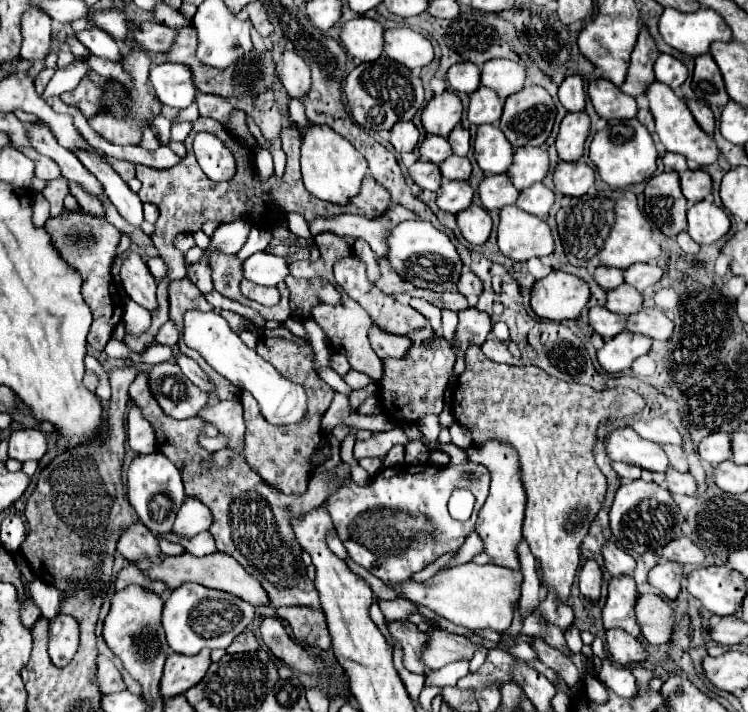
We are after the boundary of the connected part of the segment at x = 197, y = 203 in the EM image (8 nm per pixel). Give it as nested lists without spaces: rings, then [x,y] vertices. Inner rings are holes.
[[[199,118],[195,124],[193,124],[193,130],[191,134],[187,136],[185,140],[185,146],[187,146],[187,156],[183,158],[181,164],[173,166],[173,168],[165,168],[165,170],[157,170],[157,168],[149,168],[149,166],[137,166],[137,178],[141,180],[141,190],[139,190],[139,198],[143,202],[153,202],[157,204],[159,208],[159,220],[155,222],[155,232],[151,236],[153,244],[157,246],[157,250],[161,252],[161,258],[167,262],[169,266],[169,272],[167,276],[159,282],[157,286],[157,310],[151,314],[151,326],[139,334],[139,336],[133,336],[125,330],[125,342],[131,350],[135,352],[143,352],[147,346],[153,344],[153,338],[157,334],[157,330],[169,320],[169,302],[167,302],[167,284],[171,280],[177,280],[177,278],[185,278],[185,266],[179,264],[183,262],[181,260],[181,252],[173,246],[173,240],[177,234],[183,234],[183,232],[197,232],[201,230],[203,222],[207,222],[209,218],[215,218],[219,224],[223,222],[233,222],[237,218],[241,220],[247,220],[252,225],[265,226],[265,216],[270,224],[283,220],[285,214],[289,212],[297,212],[305,218],[305,222],[311,222],[319,216],[325,216],[325,218],[331,218],[331,216],[339,216],[339,214],[359,214],[359,216],[365,216],[365,218],[377,218],[381,214],[385,214],[385,208],[389,206],[389,200],[391,200],[391,194],[381,186],[377,184],[371,176],[365,176],[363,178],[363,184],[361,184],[361,190],[357,196],[353,196],[345,206],[339,206],[339,204],[329,204],[329,202],[321,202],[317,200],[315,196],[311,196],[309,192],[305,192],[305,186],[301,182],[301,172],[299,172],[299,146],[301,146],[301,132],[297,128],[291,128],[291,126],[283,126],[281,130],[281,146],[287,154],[287,166],[285,166],[285,174],[281,178],[277,178],[275,174],[263,182],[255,170],[255,152],[251,148],[245,148],[241,146],[235,138],[233,138],[233,156],[235,156],[235,162],[237,162],[237,174],[227,180],[227,182],[213,182],[209,180],[203,170],[199,168],[195,156],[193,156],[193,138],[197,132],[213,132],[211,124],[219,124],[217,120],[213,118]]]

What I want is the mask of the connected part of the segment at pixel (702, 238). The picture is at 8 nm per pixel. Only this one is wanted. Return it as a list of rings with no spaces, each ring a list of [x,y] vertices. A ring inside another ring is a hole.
[[[701,200],[687,210],[687,232],[697,244],[715,244],[731,228],[729,216],[711,200]]]

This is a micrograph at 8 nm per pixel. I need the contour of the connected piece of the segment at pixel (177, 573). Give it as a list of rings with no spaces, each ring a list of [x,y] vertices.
[[[183,552],[179,556],[165,556],[165,560],[161,564],[155,564],[149,570],[149,578],[165,582],[169,586],[169,590],[175,590],[177,586],[181,586],[185,582],[197,582],[205,588],[215,588],[215,590],[229,592],[233,596],[241,596],[241,600],[245,600],[253,606],[267,606],[269,604],[269,596],[263,590],[263,586],[233,556],[221,554],[221,552],[213,552],[203,558],[197,558],[189,552]]]

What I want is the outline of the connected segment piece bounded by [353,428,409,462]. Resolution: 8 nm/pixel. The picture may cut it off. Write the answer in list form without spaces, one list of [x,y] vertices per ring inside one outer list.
[[[393,428],[393,430],[387,430],[387,432],[381,432],[381,434],[373,434],[367,442],[359,442],[355,452],[353,452],[353,458],[359,462],[359,458],[365,458],[365,456],[379,456],[379,458],[385,458],[387,450],[395,444],[407,444],[409,438],[407,434],[401,430],[401,428]]]

